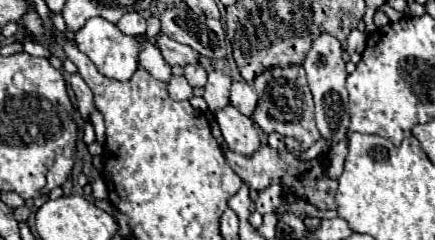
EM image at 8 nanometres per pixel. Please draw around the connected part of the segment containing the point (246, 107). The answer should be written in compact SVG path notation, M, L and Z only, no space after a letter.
M245 80L231 84L231 104L245 116L251 116L257 106L257 92Z

